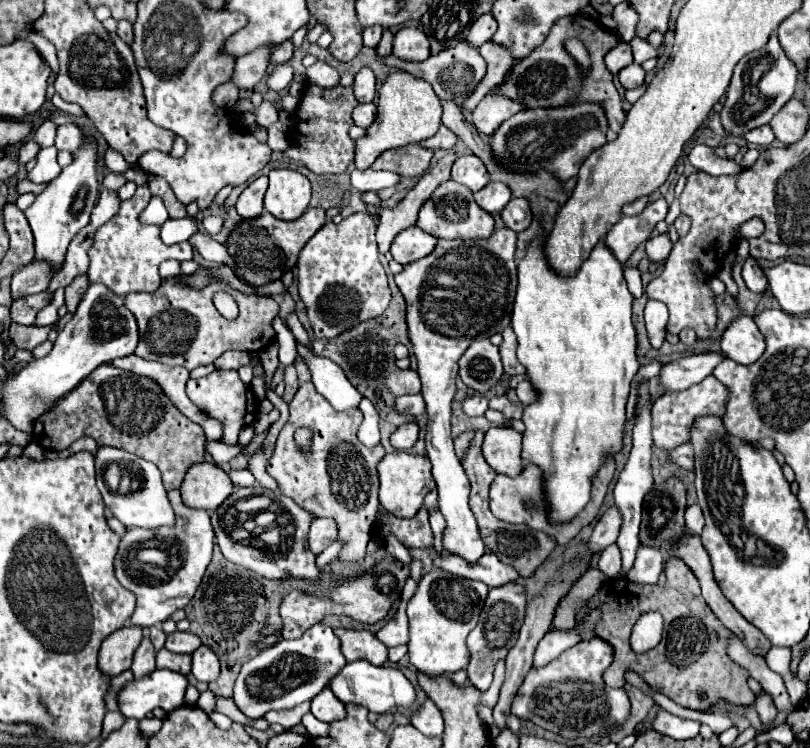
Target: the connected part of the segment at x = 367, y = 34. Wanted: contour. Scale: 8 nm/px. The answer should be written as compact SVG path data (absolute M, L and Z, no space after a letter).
M374 26L374 28L364 28L364 46L368 48L376 48L380 38L382 38L382 30L380 26Z

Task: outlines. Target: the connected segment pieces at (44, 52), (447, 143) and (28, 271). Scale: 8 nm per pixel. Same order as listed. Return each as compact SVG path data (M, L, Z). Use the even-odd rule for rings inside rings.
M32 31L32 32L20 32L18 35L18 39L26 39L36 46L38 52L46 63L50 66L51 70L57 76L59 73L59 62L57 58L57 51L53 44L48 41L45 37L41 36L40 34Z
M440 128L438 132L436 132L436 136L432 136L432 138L428 138L428 140L422 140L420 142L420 146L422 148L428 148L428 150L450 150L454 144L456 144L456 134L452 132L452 130L448 130L448 128Z
M32 260L12 276L12 300L44 292L50 280L52 276L48 276L48 264L44 264L44 260Z

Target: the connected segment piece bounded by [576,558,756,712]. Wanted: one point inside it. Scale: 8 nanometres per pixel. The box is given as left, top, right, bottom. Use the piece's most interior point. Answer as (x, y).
(690, 665)

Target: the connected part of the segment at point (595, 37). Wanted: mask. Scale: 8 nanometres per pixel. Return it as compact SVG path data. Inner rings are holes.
M586 16L562 18L552 26L546 42L542 46L538 46L528 58L520 60L508 72L502 92L506 96L520 100L526 108L550 108L550 106L566 106L566 104L580 104L580 102L596 102L604 108L610 128L614 132L620 132L620 128L626 120L626 112L622 108L622 98L614 88L612 74L608 72L608 68L604 64L604 54L608 54L616 44L618 44L618 36L592 18L586 18ZM570 36L578 36L590 50L592 70L588 72L588 76L582 76L582 72L580 72L580 68L576 68L572 56L564 50L562 42Z

